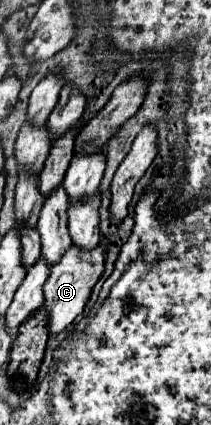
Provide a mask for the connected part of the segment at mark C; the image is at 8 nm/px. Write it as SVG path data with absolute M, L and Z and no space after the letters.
M72 245L64 253L64 257L52 267L52 273L44 285L44 297L46 297L44 309L48 311L52 337L62 333L84 311L84 305L90 299L90 291L102 277L102 271L104 271L104 249L100 249L100 245L92 251L76 249L76 245Z

